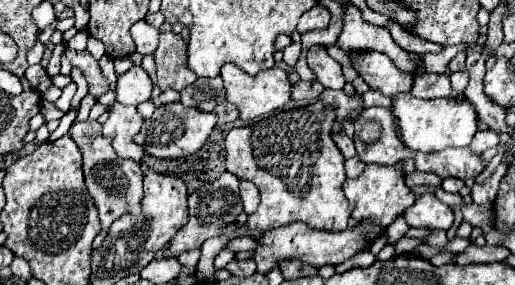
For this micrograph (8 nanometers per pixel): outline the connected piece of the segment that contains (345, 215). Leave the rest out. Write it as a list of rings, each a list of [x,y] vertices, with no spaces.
[[[317,101],[313,105],[273,113],[257,123],[251,123],[247,127],[237,127],[227,133],[225,137],[227,169],[239,179],[253,181],[261,191],[261,203],[257,211],[251,213],[249,221],[245,223],[249,229],[267,231],[295,221],[303,221],[309,227],[327,231],[343,231],[349,225],[353,207],[345,199],[341,189],[345,181],[345,171],[343,171],[343,155],[331,139],[333,121],[335,121],[335,109],[327,107],[323,101]]]

